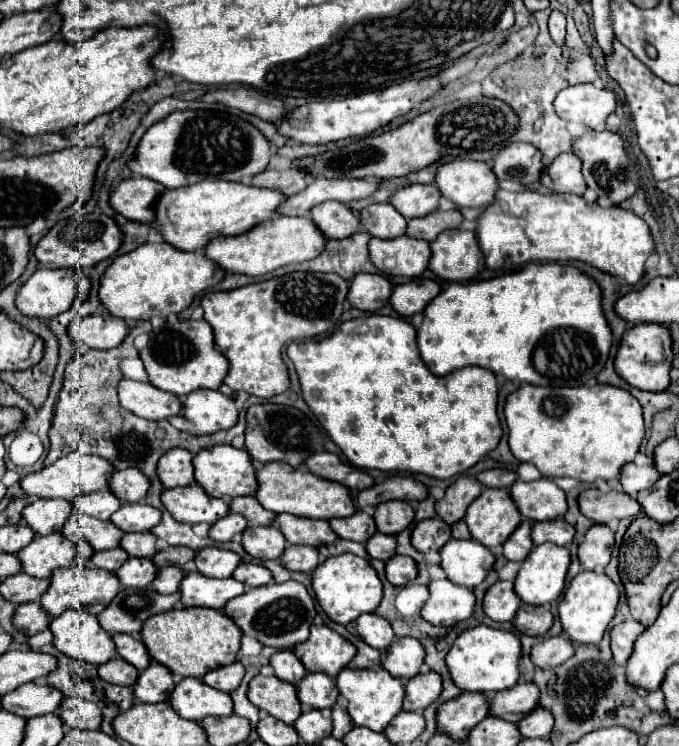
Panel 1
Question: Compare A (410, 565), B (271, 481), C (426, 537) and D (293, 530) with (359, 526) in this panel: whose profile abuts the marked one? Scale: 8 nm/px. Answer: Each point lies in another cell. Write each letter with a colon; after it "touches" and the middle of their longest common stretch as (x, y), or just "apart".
A: apart
B: touches (343, 516)
C: apart
D: touches (332, 529)

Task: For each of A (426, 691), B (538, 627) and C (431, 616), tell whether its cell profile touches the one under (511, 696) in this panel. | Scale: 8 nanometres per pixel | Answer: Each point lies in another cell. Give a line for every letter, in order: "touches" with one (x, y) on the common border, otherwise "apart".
A: apart
B: apart
C: apart

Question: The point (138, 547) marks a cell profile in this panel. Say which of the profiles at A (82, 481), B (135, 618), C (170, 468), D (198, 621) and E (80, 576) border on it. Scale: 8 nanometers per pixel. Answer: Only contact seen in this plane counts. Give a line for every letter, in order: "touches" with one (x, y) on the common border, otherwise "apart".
A: apart
B: apart
C: apart
D: apart
E: apart

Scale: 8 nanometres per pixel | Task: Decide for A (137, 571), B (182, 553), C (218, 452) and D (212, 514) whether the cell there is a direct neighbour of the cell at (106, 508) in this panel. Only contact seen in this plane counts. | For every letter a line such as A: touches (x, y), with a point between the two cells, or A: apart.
A: apart
B: apart
C: apart
D: apart

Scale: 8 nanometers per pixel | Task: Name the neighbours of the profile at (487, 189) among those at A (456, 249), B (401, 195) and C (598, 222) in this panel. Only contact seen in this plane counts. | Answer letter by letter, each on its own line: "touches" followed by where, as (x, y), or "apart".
A: apart
B: touches (438, 189)
C: touches (491, 203)

